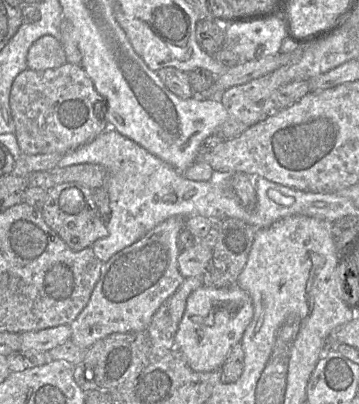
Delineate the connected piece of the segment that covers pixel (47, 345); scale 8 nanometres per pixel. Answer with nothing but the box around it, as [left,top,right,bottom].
[18,324,71,351]

